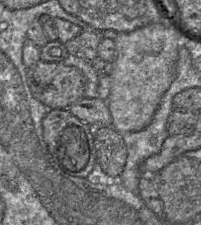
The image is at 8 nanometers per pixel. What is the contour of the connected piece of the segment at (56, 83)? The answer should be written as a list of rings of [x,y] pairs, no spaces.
[[[40,60],[27,69],[27,82],[32,95],[49,109],[68,109],[84,97],[83,74],[62,62]]]

